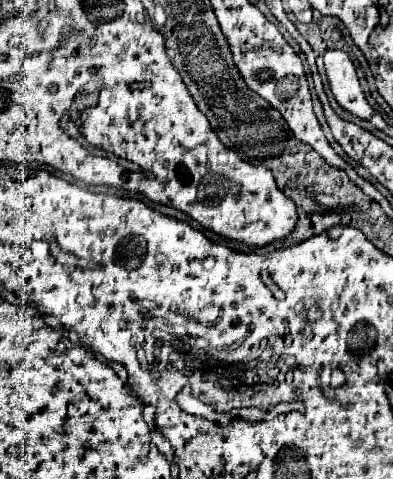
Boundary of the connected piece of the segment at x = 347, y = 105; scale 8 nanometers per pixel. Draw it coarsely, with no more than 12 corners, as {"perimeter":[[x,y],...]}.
{"perimeter":[[325,51],[325,71],[337,103],[371,119],[351,57]]}

